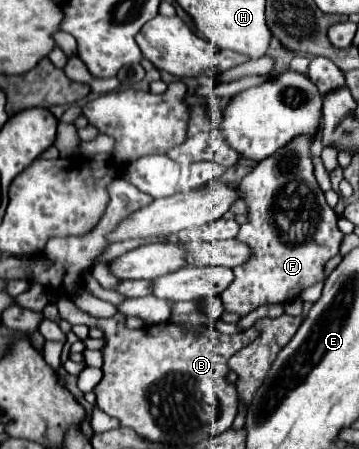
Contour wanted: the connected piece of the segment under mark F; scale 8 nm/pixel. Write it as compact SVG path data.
M298 135L288 145L280 147L270 159L262 159L240 183L238 187L244 193L244 201L248 203L248 223L240 227L238 241L250 245L252 257L244 265L234 269L234 281L230 287L220 295L224 309L232 313L246 315L258 305L266 303L288 303L290 299L298 297L306 287L324 281L324 263L338 255L338 247L342 241L342 231L338 229L336 221L338 215L326 203L324 193L320 191L314 179L314 167L310 159L310 145L314 135Z

